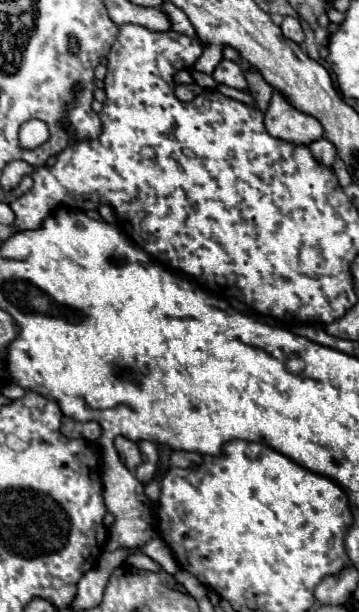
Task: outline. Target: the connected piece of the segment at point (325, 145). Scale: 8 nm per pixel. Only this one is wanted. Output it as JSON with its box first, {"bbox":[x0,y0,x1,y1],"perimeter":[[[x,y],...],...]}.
{"bbox":[310,139,336,167],"perimeter":[[[320,139],[320,141],[310,143],[310,149],[312,149],[312,155],[316,157],[316,161],[320,161],[322,165],[332,167],[332,163],[336,159],[336,149],[328,139]]]}

